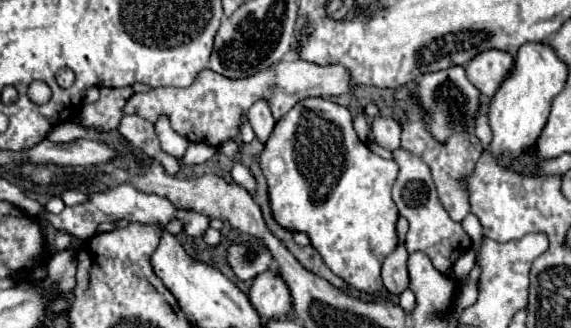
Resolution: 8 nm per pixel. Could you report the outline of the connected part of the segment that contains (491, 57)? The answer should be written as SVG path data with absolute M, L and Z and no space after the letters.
M491 49L491 51L481 51L471 63L465 65L467 79L481 91L485 97L493 97L501 81L507 77L509 69L513 65L513 55L507 51Z

